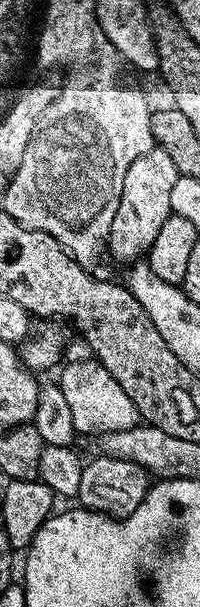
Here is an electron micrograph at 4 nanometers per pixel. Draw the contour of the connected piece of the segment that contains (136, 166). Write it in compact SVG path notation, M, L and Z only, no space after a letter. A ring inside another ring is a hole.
M157 145L130 165L126 171L117 214L114 215L107 239L109 254L112 253L116 260L126 263L125 265L137 262L153 245L162 224L172 215L171 192L178 177L177 165L170 155Z

